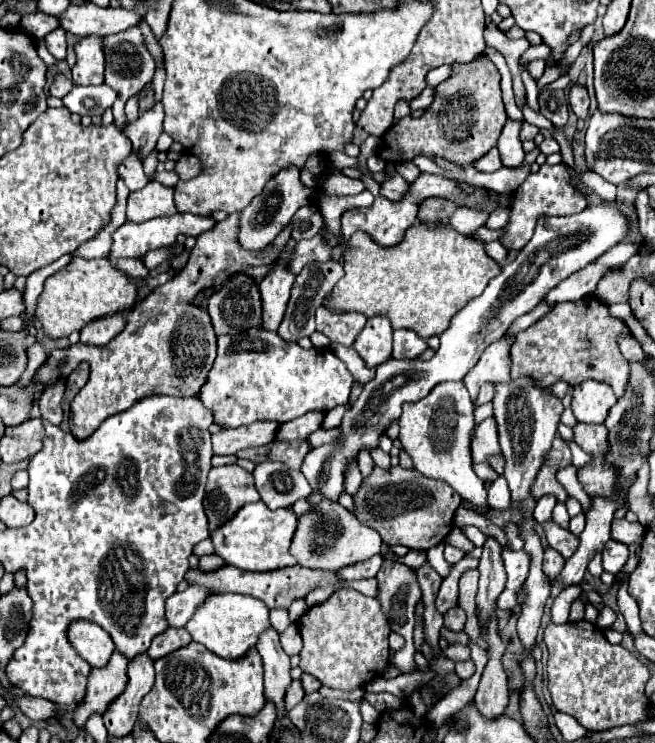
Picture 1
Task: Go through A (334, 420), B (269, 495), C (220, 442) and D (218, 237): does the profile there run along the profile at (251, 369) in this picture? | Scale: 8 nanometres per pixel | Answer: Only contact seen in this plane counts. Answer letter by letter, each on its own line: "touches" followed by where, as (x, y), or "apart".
A: touches (336, 406)
B: apart
C: touches (252, 423)
D: touches (210, 368)

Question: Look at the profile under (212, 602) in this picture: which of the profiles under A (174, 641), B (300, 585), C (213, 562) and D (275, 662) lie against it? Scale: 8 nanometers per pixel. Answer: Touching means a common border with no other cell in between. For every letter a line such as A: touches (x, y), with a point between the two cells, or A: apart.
A: touches (188, 633)
B: touches (243, 594)
C: apart
D: touches (260, 634)

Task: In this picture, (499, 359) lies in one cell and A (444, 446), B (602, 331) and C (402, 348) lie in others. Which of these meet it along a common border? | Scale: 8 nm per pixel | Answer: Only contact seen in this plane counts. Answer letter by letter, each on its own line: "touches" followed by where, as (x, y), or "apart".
A: touches (468, 391)
B: touches (509, 358)
C: apart

